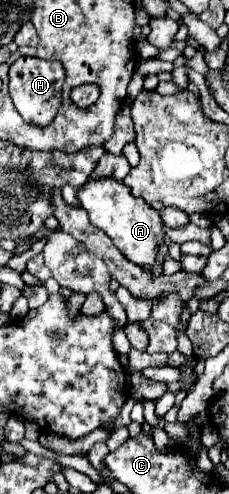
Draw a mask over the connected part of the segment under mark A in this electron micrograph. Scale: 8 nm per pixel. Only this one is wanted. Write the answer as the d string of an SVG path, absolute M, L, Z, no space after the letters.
M104 178L104 180L88 180L80 190L78 190L78 200L82 208L90 214L90 222L108 234L114 242L114 246L134 264L140 266L154 266L156 264L156 250L158 244L164 242L166 232L164 232L164 222L158 212L154 212L144 200L138 200L132 196L130 188L124 186L122 182L114 178Z

